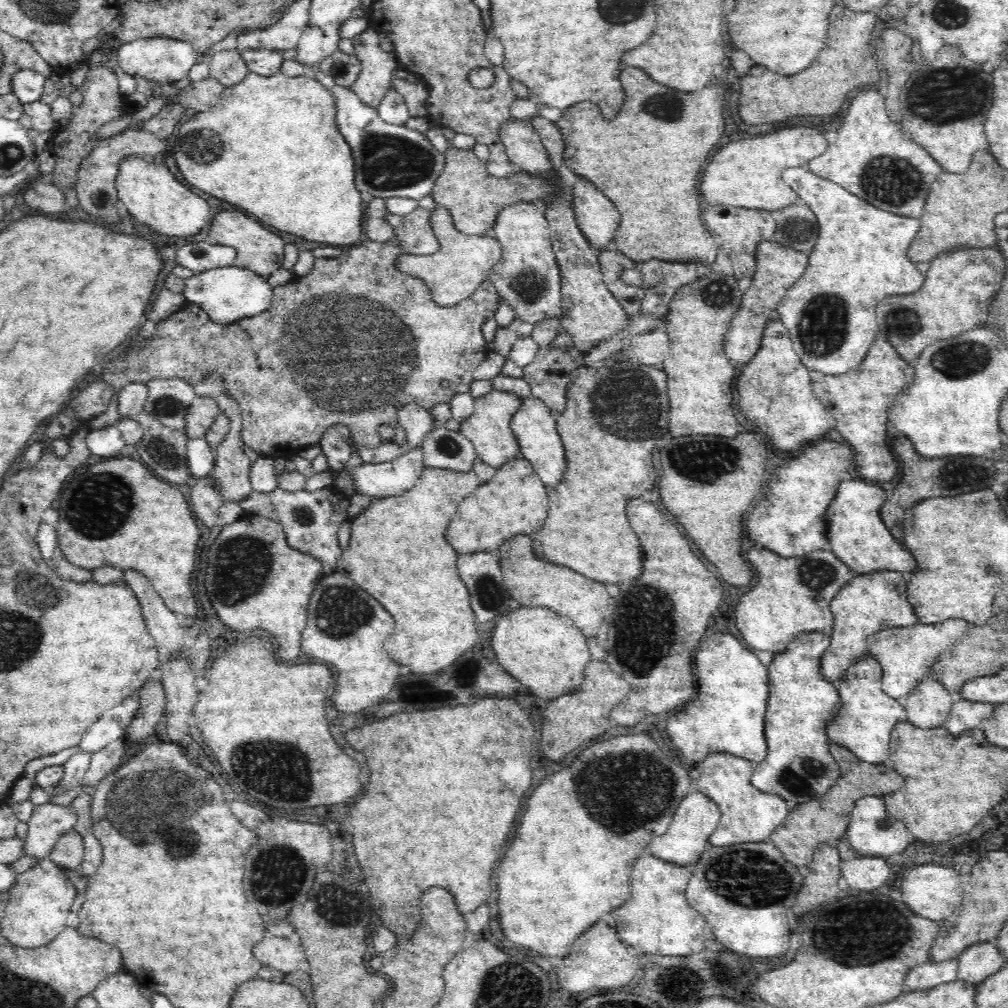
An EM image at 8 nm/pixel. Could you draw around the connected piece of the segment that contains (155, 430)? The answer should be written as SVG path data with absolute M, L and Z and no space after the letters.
M144 411L138 414L137 421L142 428L142 437L135 446L138 454L142 456L140 461L147 465L154 475L172 485L191 485L193 480L188 472L188 461L185 460L187 440L189 439L187 433L184 430L174 430L169 426L164 426Z

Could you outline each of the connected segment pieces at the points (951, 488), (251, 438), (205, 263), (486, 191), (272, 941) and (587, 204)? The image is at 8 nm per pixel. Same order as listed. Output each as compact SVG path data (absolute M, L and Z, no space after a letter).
M888 424L888 446L900 462L902 462L902 480L896 488L898 502L902 508L912 508L916 502L924 498L934 498L934 496L958 496L966 492L978 492L984 488L992 488L994 482L994 462L977 456L948 456L948 458L928 458L920 456L912 442L900 434L892 424Z
M418 207L404 216L388 213L387 221L393 226L395 238L401 240L401 247L369 238L350 250L342 251L340 256L317 258L306 276L274 288L273 304L268 310L243 318L232 326L212 323L200 306L186 302L178 312L157 322L156 333L150 339L134 336L126 357L118 357L106 366L101 380L113 386L114 396L107 411L88 419L88 428L96 430L117 424L121 419L117 412L119 392L126 385L147 383L156 378L179 378L193 387L200 381L220 381L220 385L224 385L224 393L228 393L240 409L245 446L253 448L260 456L286 459L292 456L294 448L318 444L327 428L346 426L351 438L351 456L346 466L336 471L332 484L351 497L358 489L355 486L355 468L366 463L359 450L383 443L378 436L378 427L384 423L391 424L396 429L393 442L407 442L406 431L398 423L398 408L415 403L430 409L451 401L458 386L470 385L474 381L476 367L490 352L484 337L484 325L495 318L501 301L492 282L485 281L473 296L460 304L440 306L434 302L428 284L397 270L396 259L401 254L431 255L440 250L431 225L431 212Z
M188 242L178 250L177 265L190 268L196 273L233 266L236 249L227 246L214 246L209 242Z
M536 116L529 122L541 136L544 150L548 153L549 170L541 171L540 174L517 169L504 178L498 178L487 171L487 161L480 160L473 150L462 150L453 144L448 147L445 152L446 164L443 173L436 179L431 195L438 205L445 206L451 211L455 227L460 232L478 235L491 233L500 211L520 201L534 202L541 207L556 202L556 198L562 192L560 168L565 163L564 139L555 123L545 117Z
M267 934L262 942L256 944L254 954L264 967L290 973L299 971L298 965L306 958L302 946L293 944L284 937Z
M575 175L572 189L575 219L591 246L597 251L604 250L614 238L620 212L588 178Z

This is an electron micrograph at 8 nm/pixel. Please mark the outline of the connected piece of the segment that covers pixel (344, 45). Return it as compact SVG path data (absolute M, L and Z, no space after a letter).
M341 38L336 52L318 64L318 69L333 77L336 85L351 87L362 74L362 65L355 52L353 39Z

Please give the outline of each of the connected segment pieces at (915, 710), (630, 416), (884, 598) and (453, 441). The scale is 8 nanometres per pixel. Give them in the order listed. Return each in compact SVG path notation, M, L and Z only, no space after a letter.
M926 677L902 701L907 712L907 721L921 729L944 726L950 709L956 701L952 694L936 678Z
M616 358L616 363L612 368L602 366L599 369L595 369L592 366L582 365L577 368L571 374L571 381L567 386L567 403L564 412L557 420L557 429L561 436L564 446L566 446L566 458L568 458L568 470L562 478L562 482L554 488L554 490L548 490L548 498L550 498L550 512L548 512L548 520L544 524L544 528L536 534L534 538L534 550L536 550L536 556L544 561L554 562L554 564L560 564L560 566L568 566L572 570L576 570L578 574L583 574L586 578L598 581L602 580L602 584L620 584L620 582L626 582L626 580L636 580L640 574L642 574L642 548L640 548L640 540L638 536L632 532L630 528L630 522L628 518L624 516L624 508L626 508L626 502L630 498L640 498L642 492L646 490L652 490L656 486L656 480L658 480L658 470L654 466L654 460L652 460L652 452L656 448L656 442L668 432L668 412L670 412L670 406L668 406L668 394L666 394L666 374L654 366L646 364L637 364L632 360L625 360Z
M883 570L856 575L844 590L836 594L831 602L835 622L830 632L831 645L821 658L821 673L825 679L830 682L840 680L844 671L867 653L867 638L871 634L890 627L915 625L919 621L908 596L898 596L898 590L906 590L907 586L902 574Z
M446 427L432 429L421 442L425 468L448 468L460 472L473 470L477 452L473 442Z

